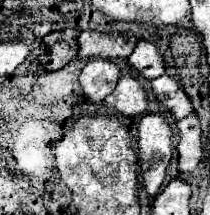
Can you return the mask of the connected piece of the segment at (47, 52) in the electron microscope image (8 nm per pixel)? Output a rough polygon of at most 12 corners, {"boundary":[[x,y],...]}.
{"boundary":[[77,29],[43,39],[39,61],[47,71],[65,67],[79,51]]}

